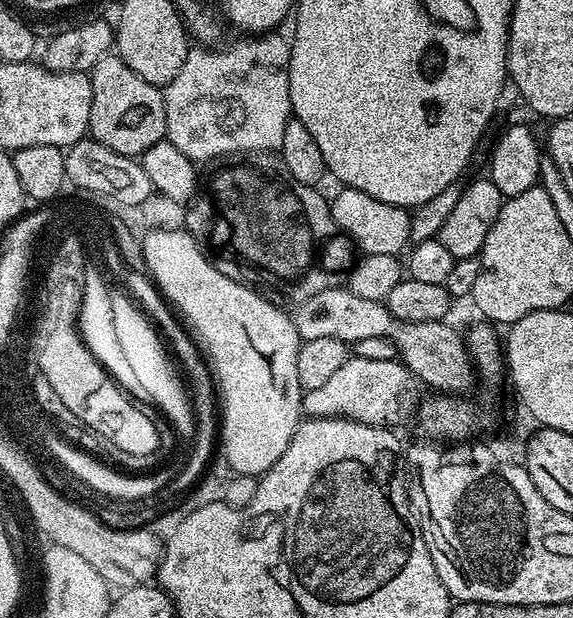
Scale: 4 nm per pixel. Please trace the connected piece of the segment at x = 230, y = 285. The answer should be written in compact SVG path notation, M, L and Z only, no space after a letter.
M180 227L177 228L157 228L154 232L149 230L144 233L145 245L141 252L149 267L148 275L163 293L164 299L170 305L177 304L176 311L185 315L184 323L195 336L197 331L196 339L211 365L219 396L221 392L221 400L225 403L225 409L221 412L225 419L225 425L221 428L221 448L225 451L226 462L238 476L260 477L268 468L275 466L279 458L283 458L283 450L287 450L297 425L303 419L303 393L297 369L297 351L303 341L297 334L297 325L290 313L288 316L280 312L267 297L260 296L262 293L258 289L227 278L227 274L219 274L219 270L215 270L213 263L201 252L195 238L191 238L191 234Z

